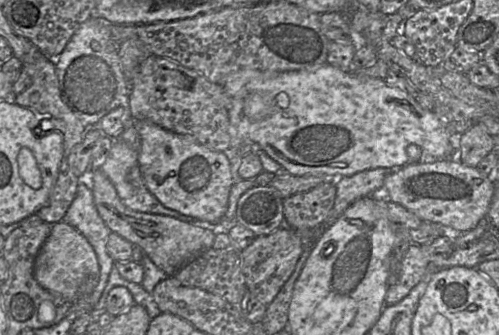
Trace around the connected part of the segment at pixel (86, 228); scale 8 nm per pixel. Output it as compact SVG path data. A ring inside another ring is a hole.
M85 183L78 185L76 196L62 222L77 229L96 254L100 269L99 282L84 306L85 310L93 310L93 305L100 300L115 262L107 250L107 241L111 232L100 218L93 202L92 191Z

